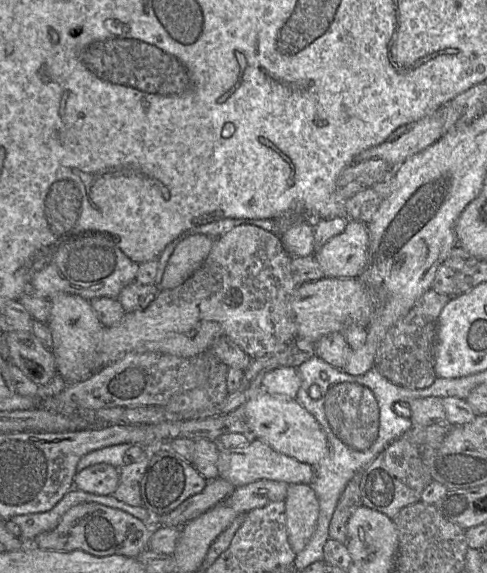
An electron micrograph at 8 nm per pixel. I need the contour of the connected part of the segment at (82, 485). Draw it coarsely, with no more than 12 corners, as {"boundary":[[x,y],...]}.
{"boundary":[[106,463],[89,466],[74,477],[74,488],[112,495],[119,469]]}

